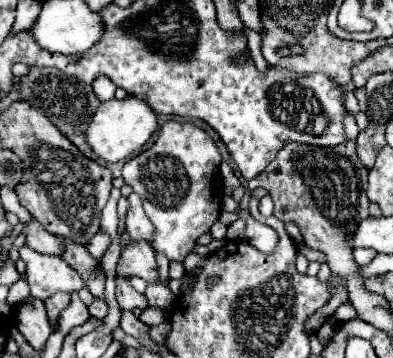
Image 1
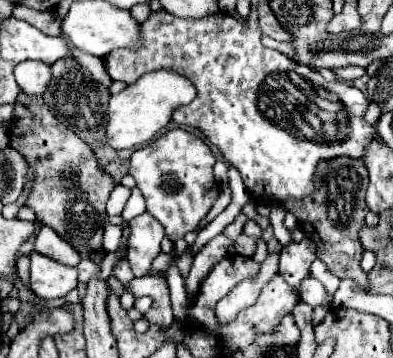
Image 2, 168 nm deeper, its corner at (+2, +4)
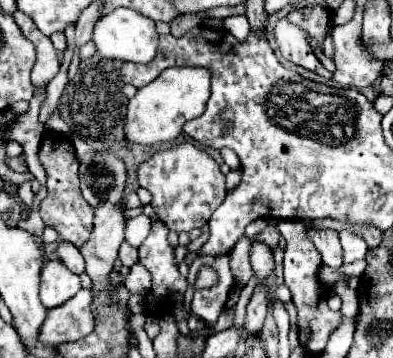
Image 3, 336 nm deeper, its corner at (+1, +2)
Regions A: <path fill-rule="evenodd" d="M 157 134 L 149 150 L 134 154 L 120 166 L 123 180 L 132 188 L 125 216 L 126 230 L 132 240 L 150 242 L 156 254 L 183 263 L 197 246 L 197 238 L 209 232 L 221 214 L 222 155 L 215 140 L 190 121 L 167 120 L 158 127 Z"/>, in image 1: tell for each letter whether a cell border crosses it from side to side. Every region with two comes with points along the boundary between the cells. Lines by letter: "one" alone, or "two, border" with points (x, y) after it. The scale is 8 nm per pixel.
A: two, border (132, 191), (140, 198), (143, 211), (153, 227), (150, 241)

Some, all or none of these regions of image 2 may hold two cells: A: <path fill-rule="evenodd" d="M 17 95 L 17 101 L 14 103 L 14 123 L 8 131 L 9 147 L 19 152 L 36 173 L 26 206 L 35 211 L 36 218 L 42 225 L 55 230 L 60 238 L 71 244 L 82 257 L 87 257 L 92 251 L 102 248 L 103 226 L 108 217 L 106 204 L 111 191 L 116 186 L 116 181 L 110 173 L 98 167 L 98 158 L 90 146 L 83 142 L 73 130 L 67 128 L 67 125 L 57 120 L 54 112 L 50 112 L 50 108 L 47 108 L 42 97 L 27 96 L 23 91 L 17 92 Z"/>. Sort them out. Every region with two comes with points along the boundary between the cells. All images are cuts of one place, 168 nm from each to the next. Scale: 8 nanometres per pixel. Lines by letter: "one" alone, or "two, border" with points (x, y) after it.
A: one

